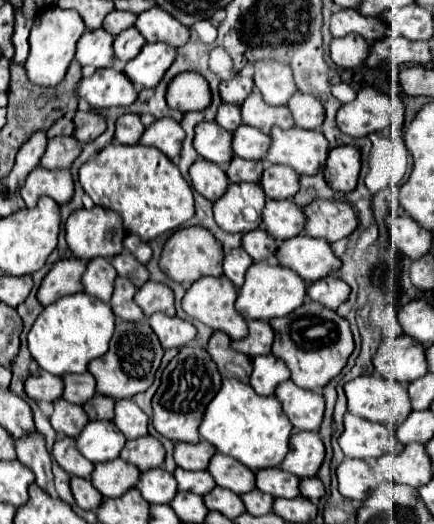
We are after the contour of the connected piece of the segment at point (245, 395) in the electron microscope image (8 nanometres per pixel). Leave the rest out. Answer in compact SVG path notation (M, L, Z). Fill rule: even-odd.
M225 379L223 387L215 399L207 405L203 421L199 425L199 435L207 439L219 453L225 453L251 471L265 467L279 467L283 455L289 449L291 423L285 417L279 401L271 397L257 395L251 385L241 383L239 379Z

